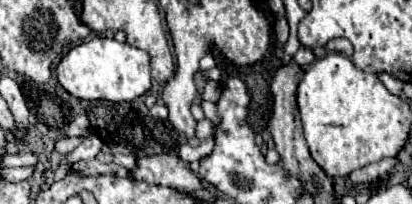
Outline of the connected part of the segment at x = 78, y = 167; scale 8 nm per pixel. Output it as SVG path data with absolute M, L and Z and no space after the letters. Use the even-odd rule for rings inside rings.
M81 160L81 162L75 162L71 166L71 170L75 174L81 174L81 176L89 176L89 174L115 174L121 178L128 176L129 171L122 166L111 164L101 164L99 160Z

